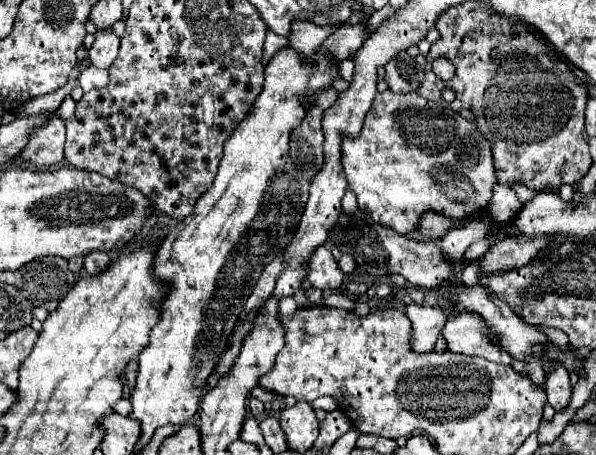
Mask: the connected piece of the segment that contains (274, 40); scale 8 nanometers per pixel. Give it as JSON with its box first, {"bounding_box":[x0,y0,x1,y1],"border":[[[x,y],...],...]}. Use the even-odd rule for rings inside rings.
{"bounding_box":[262,31,288,65],"border":[[[268,31],[266,33],[266,41],[264,41],[264,57],[262,57],[262,63],[268,65],[268,61],[272,59],[272,55],[276,51],[284,49],[284,47],[288,47],[288,39],[286,37],[280,37],[280,35],[272,33],[272,31]]]}

